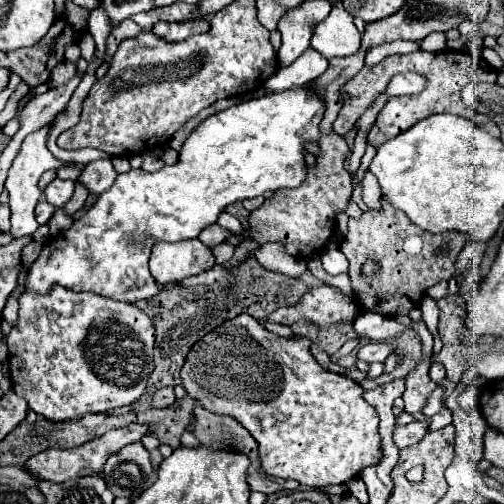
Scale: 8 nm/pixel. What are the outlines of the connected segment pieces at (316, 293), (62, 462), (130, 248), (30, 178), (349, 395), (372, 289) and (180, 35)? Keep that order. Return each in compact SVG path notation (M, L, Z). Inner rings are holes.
M321 286L311 288L303 294L303 298L295 306L283 306L275 310L275 314L269 314L267 320L279 322L279 324L293 324L297 320L315 322L319 326L331 326L331 324L353 324L357 318L359 308L355 302L343 294L335 286Z
M131 424L131 426L125 426L125 428L109 430L101 438L95 438L95 440L91 440L91 442L83 444L83 446L71 448L71 450L55 450L55 448L43 450L41 454L35 454L27 462L25 468L31 470L35 476L39 476L43 480L49 480L49 482L65 482L65 480L71 480L71 478L83 478L83 476L89 476L89 474L101 474L109 454L115 454L117 450L121 450L127 444L139 442L141 436L147 434L147 432L149 432L147 426L143 426L143 424Z
M303 84L293 86L281 94L267 94L241 102L209 116L179 150L179 160L183 162L175 166L163 166L155 174L143 170L129 170L125 174L119 174L113 186L97 198L97 202L83 214L83 218L73 222L73 226L63 234L61 240L49 241L49 246L41 250L37 262L31 264L27 290L47 292L53 284L61 284L75 292L89 290L121 302L135 302L155 296L159 288L147 268L151 246L157 240L179 242L187 238L197 238L205 226L215 224L219 212L223 212L225 206L237 200L255 198L265 194L267 190L301 186L307 178L307 144L319 142L319 122L323 114L323 98L315 94L315 88L311 84Z
M37 130L35 134L29 134L23 140L23 146L17 154L17 158L13 160L13 166L9 170L5 188L9 192L9 206L11 206L11 234L15 238L23 238L23 236L33 236L39 230L39 222L35 220L35 204L41 198L41 190L37 188L37 180L45 170L53 170L53 168L61 168L63 162L55 160L53 154L47 150L45 146L45 134L47 130Z
M239 314L221 328L205 334L203 340L189 350L181 368L181 382L187 394L203 408L213 414L235 418L253 434L259 442L259 458L265 474L293 478L313 488L325 488L357 478L363 468L379 462L379 418L377 410L363 400L361 384L321 368L311 354L311 344L313 342L305 336L281 338L249 314Z
M381 196L381 210L369 208L359 218L349 218L347 236L343 238L339 248L343 250L343 254L347 254L351 262L349 278L359 308L363 312L373 312L385 318L387 316L397 318L397 316L409 316L409 312L419 306L421 298L427 294L431 286L435 286L441 280L451 280L451 276L455 274L455 262L465 244L467 238L457 230L449 230L443 234L431 234L427 230L421 230L407 218L407 214L397 210L387 198ZM411 236L419 236L423 242L419 254L409 254L403 250L405 240ZM443 244L447 244L451 252L447 252L445 256L435 256L435 252ZM369 258L375 258L381 264L381 274L377 278L361 276L361 266Z
M159 20L153 26L153 32L161 38L165 38L167 42L179 42L185 40L187 36L193 34L201 34L209 30L209 22L207 20L191 20L191 22L167 22L167 20Z

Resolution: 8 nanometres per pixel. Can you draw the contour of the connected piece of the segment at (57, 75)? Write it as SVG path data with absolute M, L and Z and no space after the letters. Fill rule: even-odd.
M65 60L63 64L57 64L51 72L51 78L47 82L49 88L55 88L55 86L61 86L65 82L69 82L69 78L73 78L77 72L75 72L75 64L71 64L69 60Z

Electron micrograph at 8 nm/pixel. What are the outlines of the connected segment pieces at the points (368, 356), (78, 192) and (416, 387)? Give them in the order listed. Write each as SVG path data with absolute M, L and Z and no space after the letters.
M369 342L357 350L357 358L365 360L367 364L371 362L385 362L387 356L393 352L393 344L387 342Z
M77 184L72 198L65 204L64 209L71 209L71 216L74 215L74 213L83 207L88 195L88 190L83 190L83 186L79 186L79 184Z
M425 360L423 364L419 364L413 372L409 372L405 376L405 394L403 394L403 400L405 400L405 412L409 414L417 414L423 410L423 406L427 404L431 392L437 388L435 382L431 382L429 378L429 366L431 362Z

